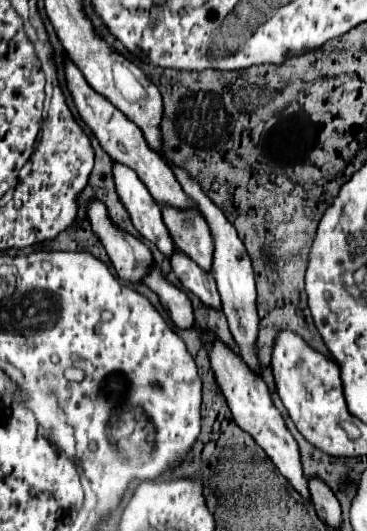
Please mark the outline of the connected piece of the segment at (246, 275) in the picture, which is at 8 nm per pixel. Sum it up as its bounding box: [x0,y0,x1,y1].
[173,168,261,376]

